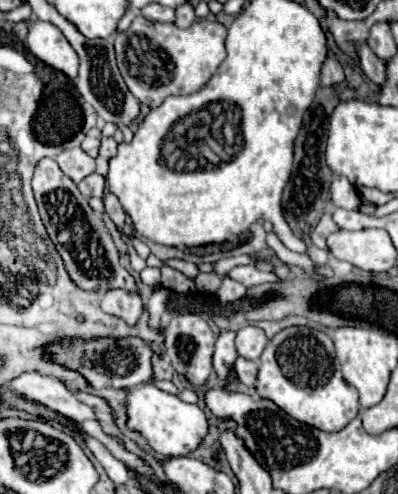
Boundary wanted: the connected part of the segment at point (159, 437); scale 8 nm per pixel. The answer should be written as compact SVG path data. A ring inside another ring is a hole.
M144 384L128 390L128 428L142 432L148 444L160 456L188 456L194 452L208 434L208 422L204 412L196 404L186 404L178 396L158 390L154 384Z

